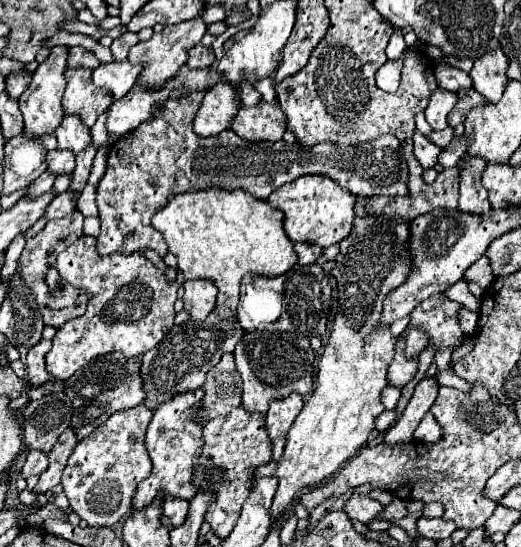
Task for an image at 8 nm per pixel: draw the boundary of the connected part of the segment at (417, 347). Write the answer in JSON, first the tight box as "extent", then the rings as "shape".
{"extent":[406,330,428,354],"shape":[[[410,330],[408,336],[406,336],[406,352],[408,354],[418,354],[426,348],[428,344],[428,338],[422,330]]]}

